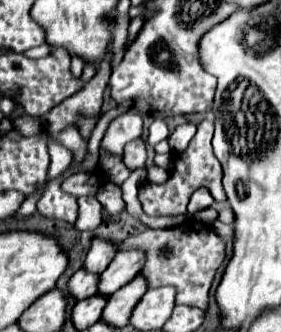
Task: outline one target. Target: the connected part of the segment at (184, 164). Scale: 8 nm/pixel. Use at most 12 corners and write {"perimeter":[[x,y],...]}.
{"perimeter":[[198,124],[164,184],[146,182],[144,214],[184,214],[192,192],[206,186],[226,200],[222,166],[212,152],[214,124]]}

